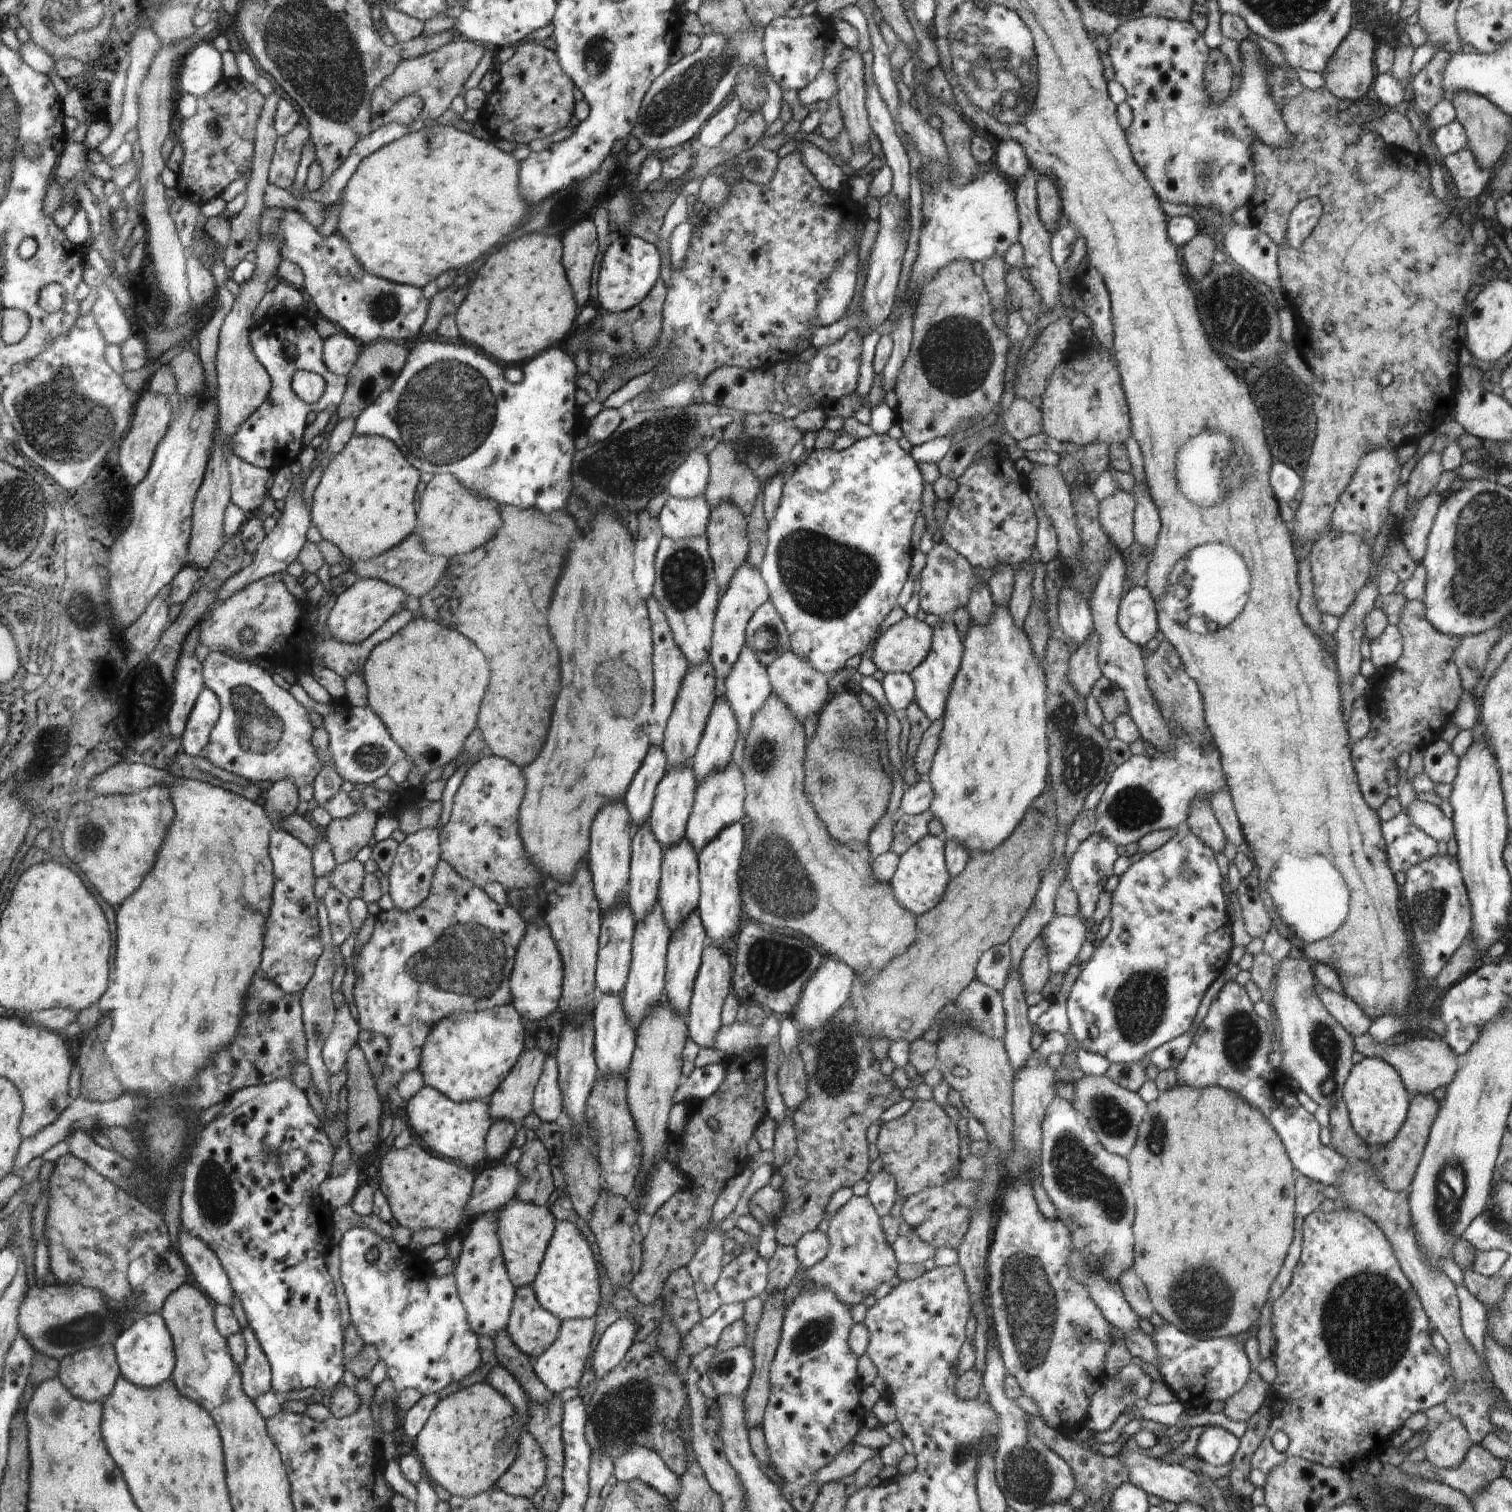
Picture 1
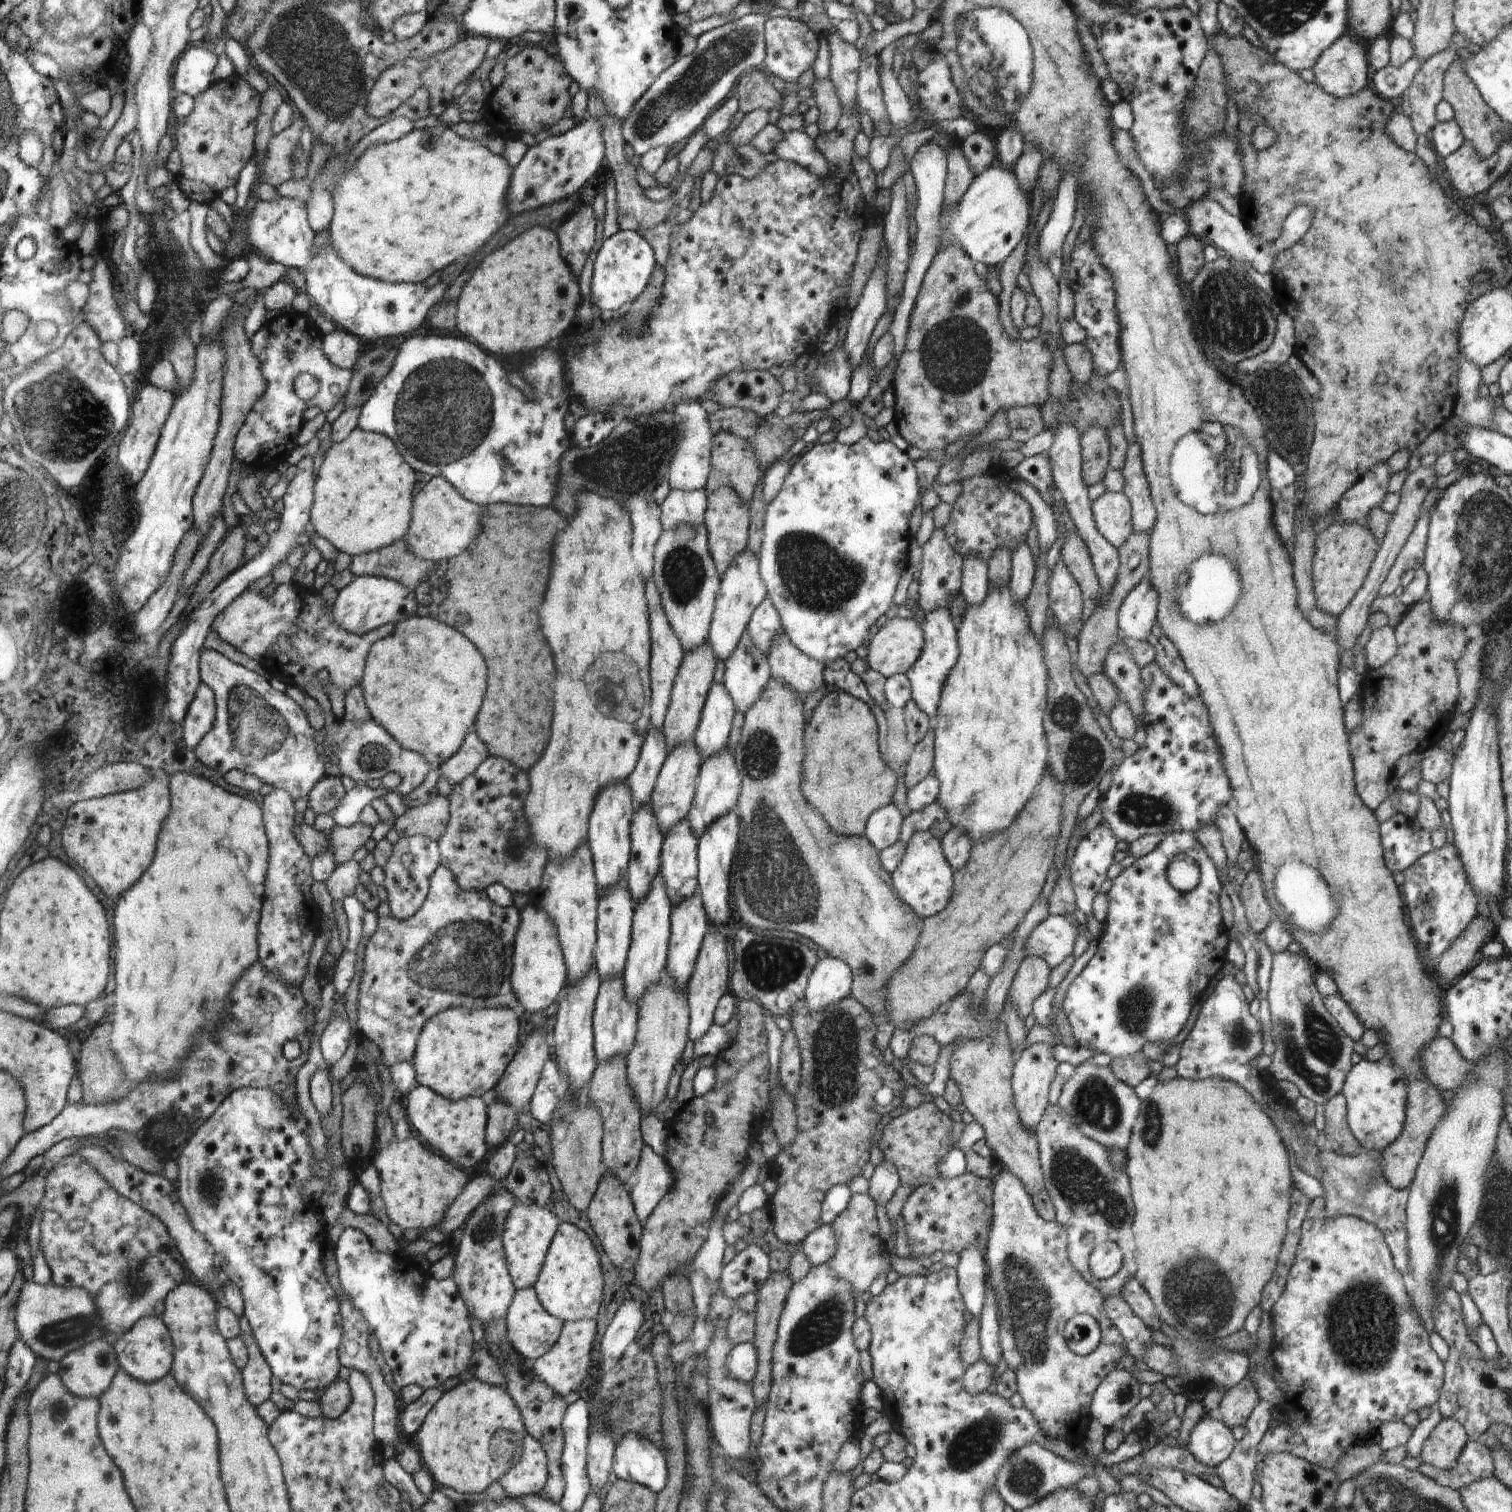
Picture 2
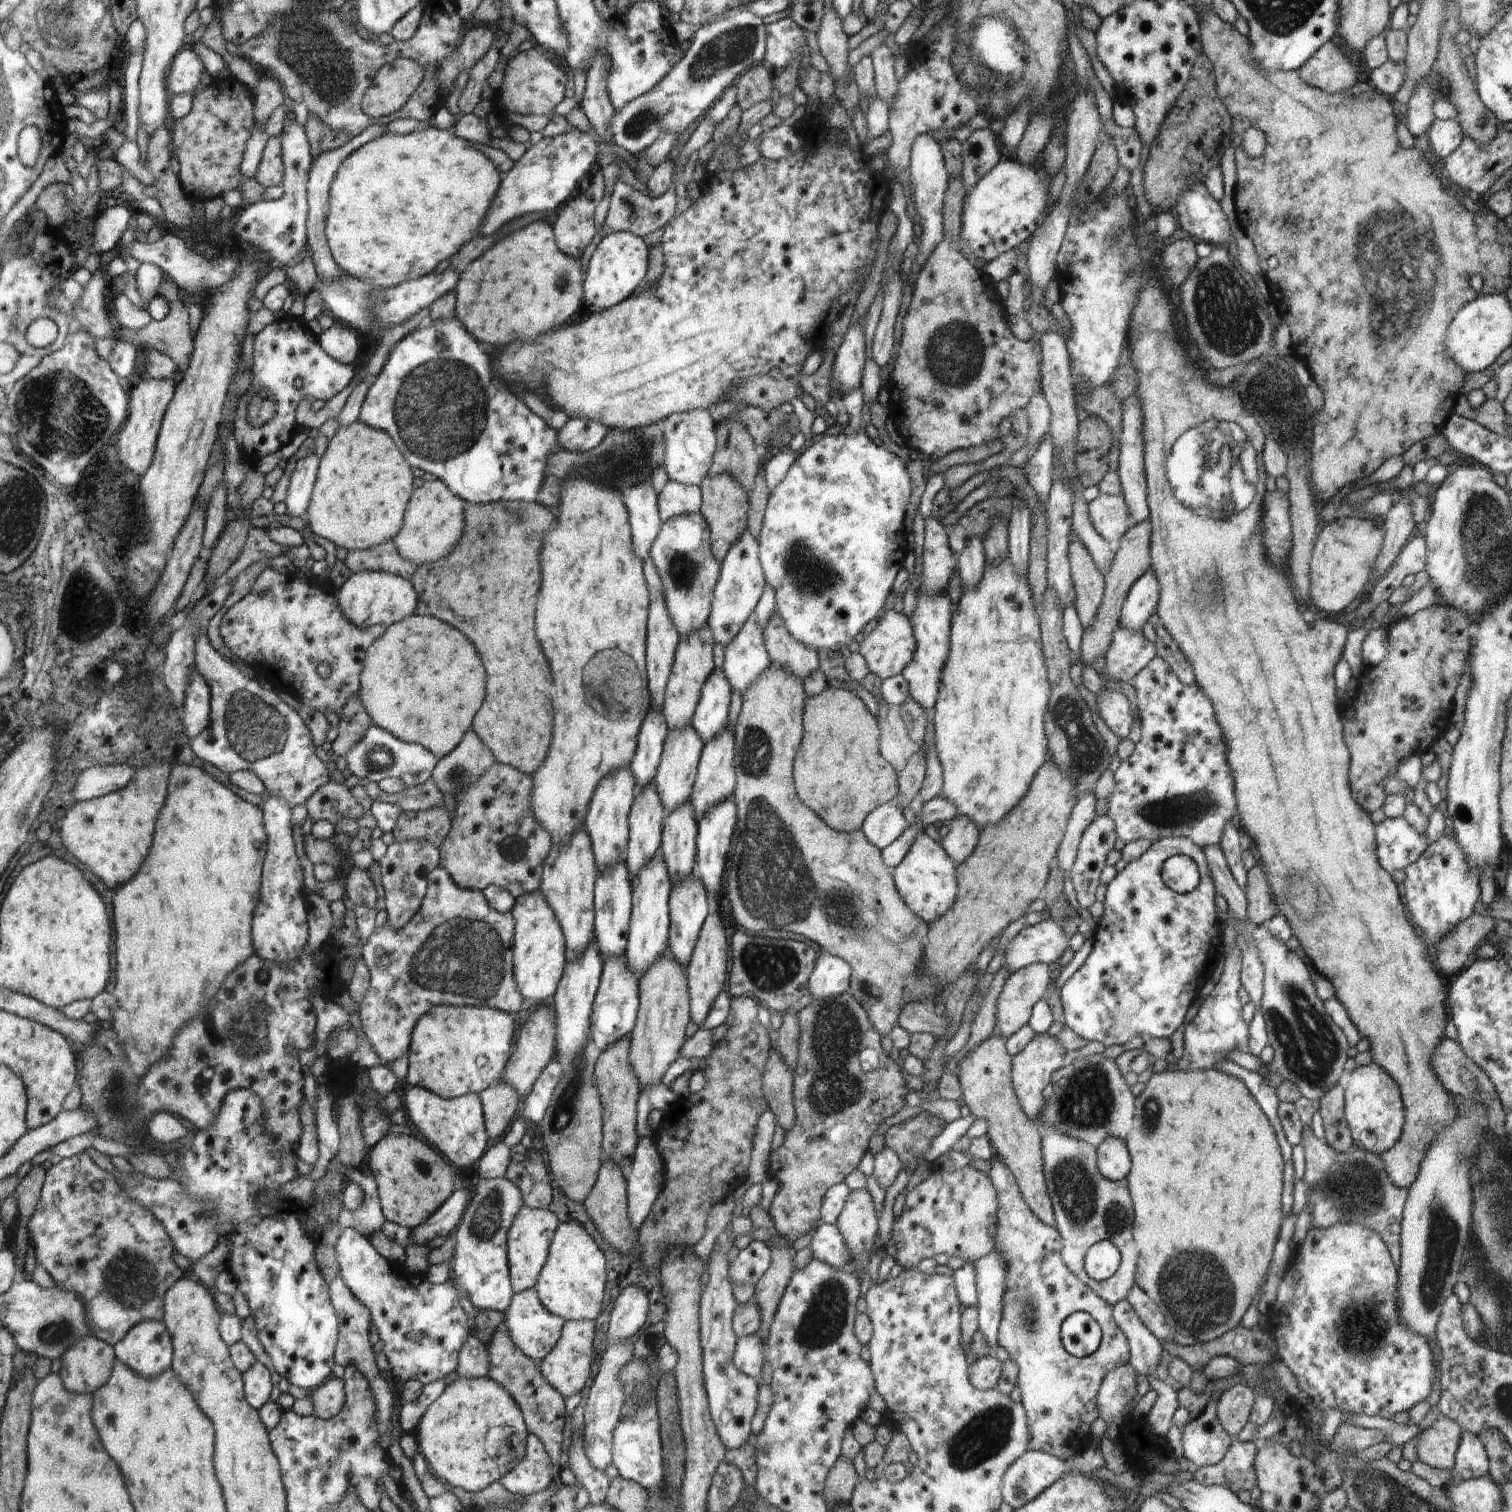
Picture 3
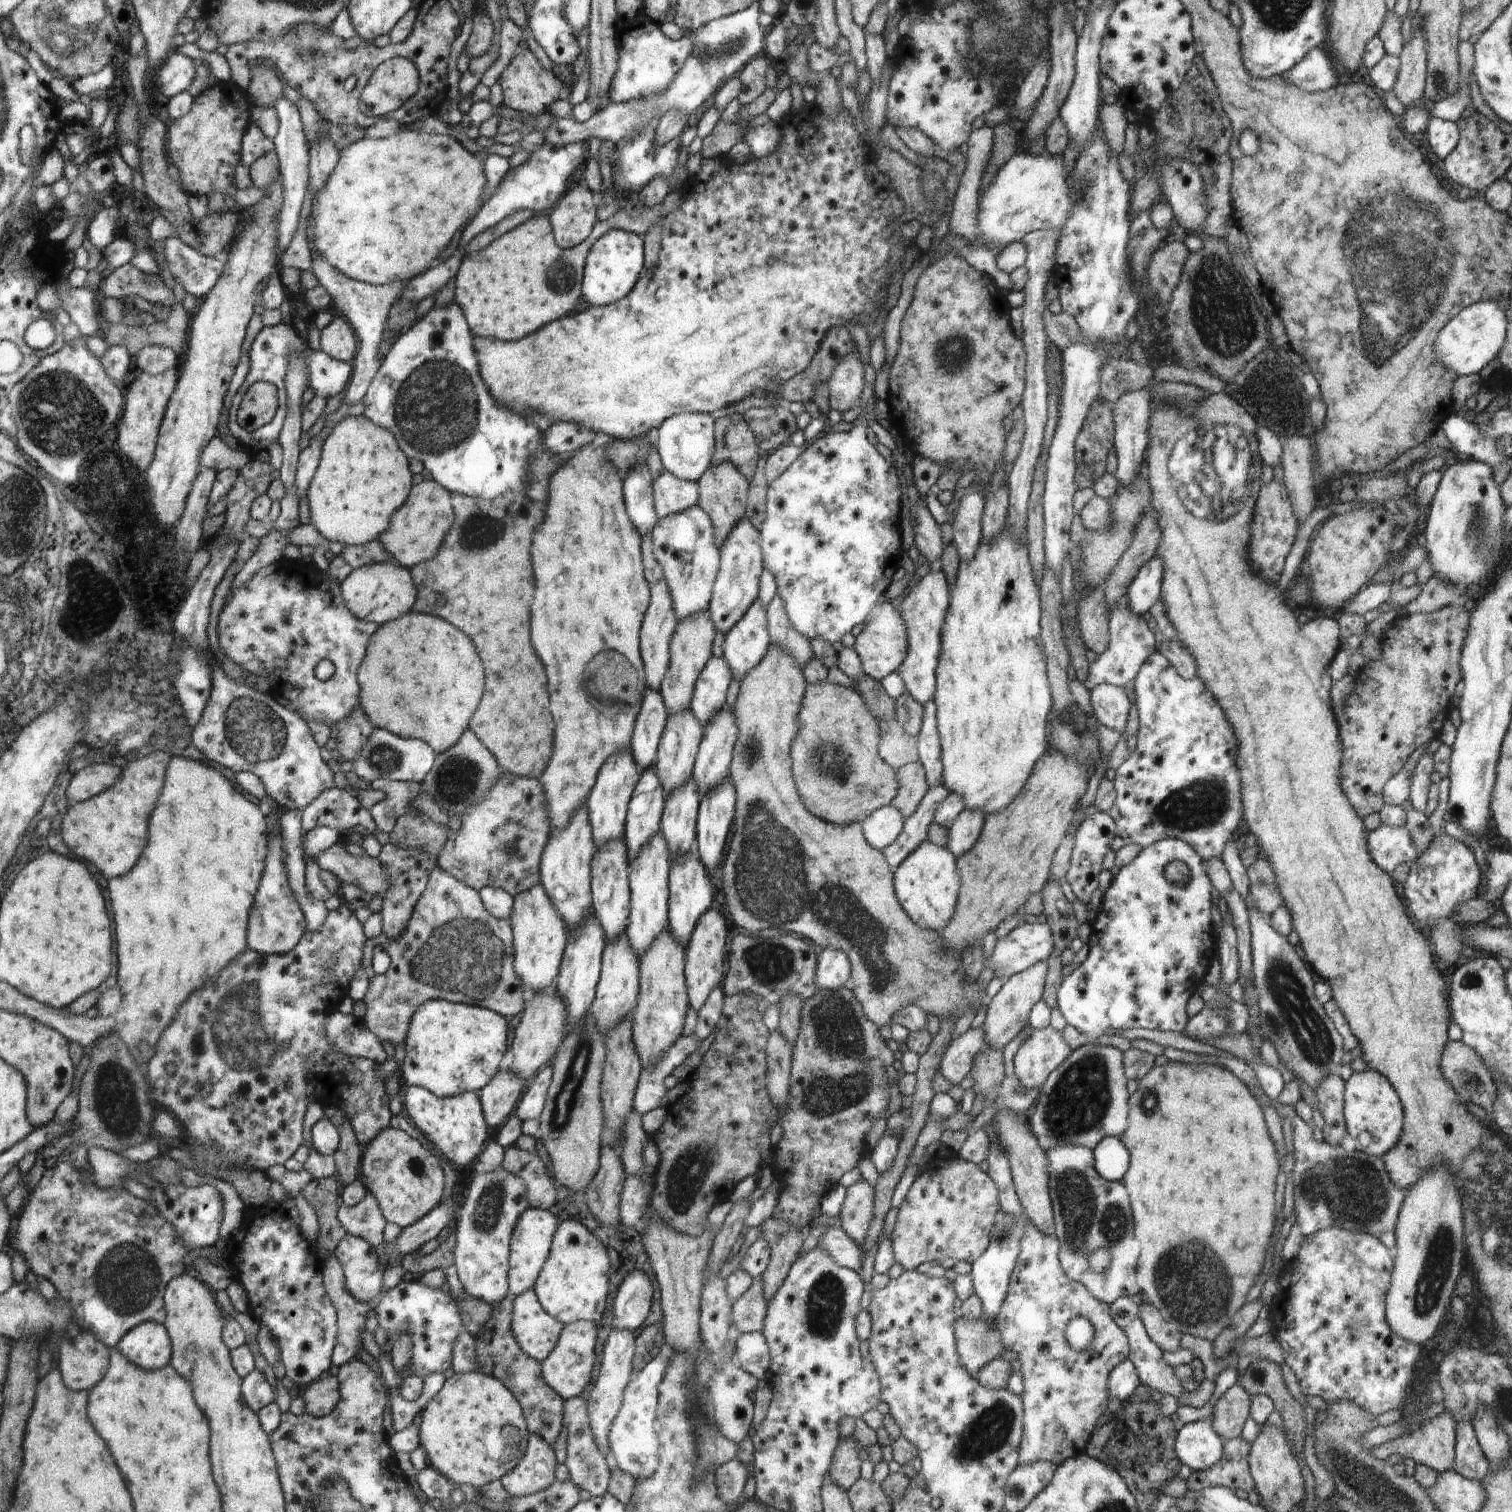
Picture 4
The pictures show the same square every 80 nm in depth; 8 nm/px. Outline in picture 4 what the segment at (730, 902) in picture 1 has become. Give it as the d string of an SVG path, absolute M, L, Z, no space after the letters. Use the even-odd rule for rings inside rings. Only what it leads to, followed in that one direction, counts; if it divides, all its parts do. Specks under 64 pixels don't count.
M730 778L712 787L699 803L698 834L694 847L708 868L720 866L730 824L734 818L736 791Z

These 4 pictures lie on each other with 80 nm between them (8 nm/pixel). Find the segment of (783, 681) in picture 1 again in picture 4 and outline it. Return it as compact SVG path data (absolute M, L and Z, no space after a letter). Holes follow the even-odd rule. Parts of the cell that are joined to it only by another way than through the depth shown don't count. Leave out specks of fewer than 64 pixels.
M778 593L770 604L767 604L767 620L772 643L788 651L800 665L806 666L806 662L814 658L808 640L793 627L784 601Z

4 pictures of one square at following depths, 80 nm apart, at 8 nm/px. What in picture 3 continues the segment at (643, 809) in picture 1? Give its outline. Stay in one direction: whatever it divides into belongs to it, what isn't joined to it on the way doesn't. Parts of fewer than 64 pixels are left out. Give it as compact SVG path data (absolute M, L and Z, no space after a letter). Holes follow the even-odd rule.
M652 707L640 725L636 750L629 764L641 788L654 778L668 731L663 712Z

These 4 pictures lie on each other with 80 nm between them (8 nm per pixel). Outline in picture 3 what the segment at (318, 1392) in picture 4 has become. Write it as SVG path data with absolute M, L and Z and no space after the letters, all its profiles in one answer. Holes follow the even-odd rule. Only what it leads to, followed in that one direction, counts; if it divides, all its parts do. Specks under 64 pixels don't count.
M332 1377L322 1386L316 1387L309 1396L313 1404L313 1415L331 1419L339 1414L346 1404L346 1388L341 1378Z

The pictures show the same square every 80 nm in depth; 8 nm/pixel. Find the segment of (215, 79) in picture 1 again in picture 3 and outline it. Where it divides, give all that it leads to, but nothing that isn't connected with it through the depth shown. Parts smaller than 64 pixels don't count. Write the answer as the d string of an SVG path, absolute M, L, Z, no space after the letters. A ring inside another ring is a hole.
M192 47L179 52L176 62L172 65L170 85L172 97L192 93L200 86L204 73L208 71L202 57Z

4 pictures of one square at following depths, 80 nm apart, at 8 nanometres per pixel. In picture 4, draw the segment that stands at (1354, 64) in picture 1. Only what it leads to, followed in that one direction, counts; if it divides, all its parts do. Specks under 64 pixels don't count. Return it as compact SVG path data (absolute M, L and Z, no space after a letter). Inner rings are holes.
M1316 47L1282 76L1304 92L1325 91L1338 84L1333 61L1327 50Z

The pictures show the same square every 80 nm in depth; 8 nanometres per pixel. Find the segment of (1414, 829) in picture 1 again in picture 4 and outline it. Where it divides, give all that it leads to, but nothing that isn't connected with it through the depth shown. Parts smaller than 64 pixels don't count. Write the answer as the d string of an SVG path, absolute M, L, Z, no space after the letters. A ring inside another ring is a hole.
M1380 825L1367 833L1367 845L1372 860L1381 871L1389 875L1404 862L1414 862L1417 856L1416 849L1412 846L1412 839L1408 829L1404 827L1391 827Z

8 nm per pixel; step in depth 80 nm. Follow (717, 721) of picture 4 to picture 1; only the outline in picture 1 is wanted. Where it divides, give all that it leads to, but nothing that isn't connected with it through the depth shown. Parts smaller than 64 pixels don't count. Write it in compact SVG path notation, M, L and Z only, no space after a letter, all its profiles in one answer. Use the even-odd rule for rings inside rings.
M730 762L723 770L708 775L698 782L698 791L695 795L694 808L691 819L687 820L686 838L695 845L700 852L708 843L718 838L720 831L730 823L742 820L746 816L744 800L746 798L746 780L740 767Z

